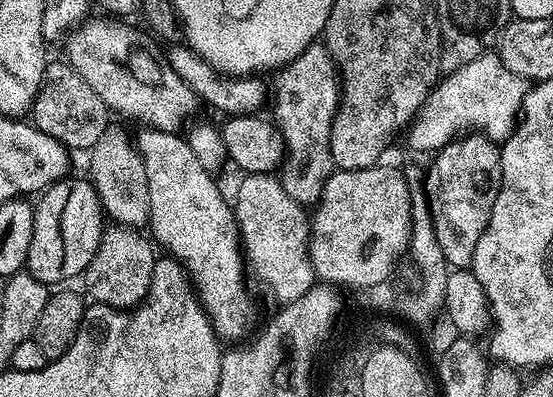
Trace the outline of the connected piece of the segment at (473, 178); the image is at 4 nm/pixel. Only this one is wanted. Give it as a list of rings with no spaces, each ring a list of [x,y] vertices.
[[[476,132],[466,133],[432,155],[433,163],[425,174],[423,189],[428,194],[435,238],[443,256],[453,268],[472,267],[475,244],[491,220],[495,196],[501,187],[501,152],[498,143]]]

